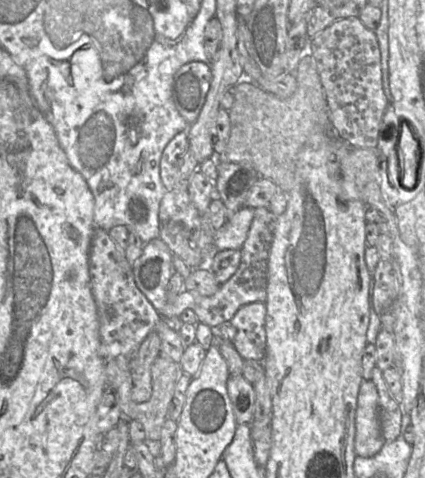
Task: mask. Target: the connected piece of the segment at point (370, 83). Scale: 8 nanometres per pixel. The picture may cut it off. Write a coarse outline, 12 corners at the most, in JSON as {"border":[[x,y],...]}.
{"border":[[344,18],[312,37],[329,119],[376,149],[389,101],[375,31]]}

